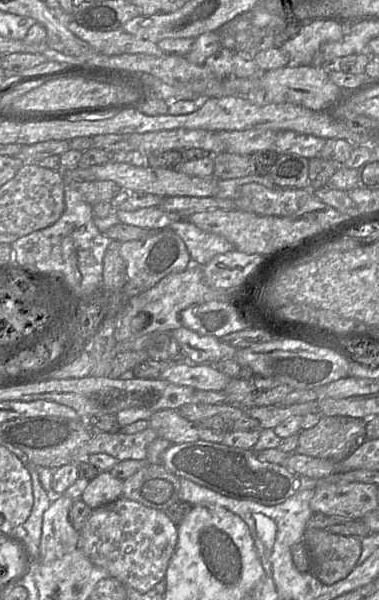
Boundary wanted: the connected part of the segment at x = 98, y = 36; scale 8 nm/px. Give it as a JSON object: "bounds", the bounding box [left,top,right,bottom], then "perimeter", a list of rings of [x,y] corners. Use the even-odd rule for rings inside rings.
{"bounds":[68,20,164,56],"perimeter":[[[74,20],[68,23],[68,29],[75,36],[87,42],[97,52],[108,55],[147,54],[162,56],[164,53],[157,43],[131,35],[122,28],[110,31],[96,31],[79,25]]]}

